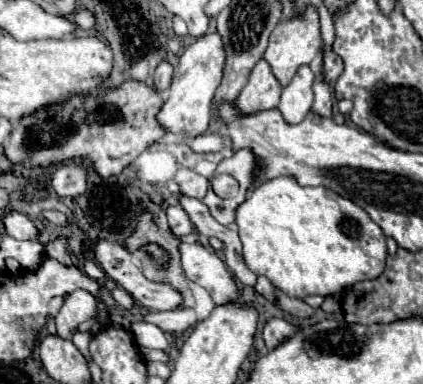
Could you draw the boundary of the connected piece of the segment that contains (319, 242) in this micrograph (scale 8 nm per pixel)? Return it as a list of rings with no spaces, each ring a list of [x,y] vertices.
[[[277,177],[261,183],[251,197],[239,205],[237,225],[247,267],[271,279],[271,283],[289,297],[305,299],[309,295],[331,295],[363,279],[375,279],[385,269],[387,237],[381,227],[353,201],[331,193],[331,189],[301,187],[293,177]]]

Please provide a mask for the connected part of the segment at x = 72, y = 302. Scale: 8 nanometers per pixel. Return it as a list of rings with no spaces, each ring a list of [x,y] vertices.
[[[85,289],[73,291],[73,293],[65,299],[65,303],[63,303],[59,315],[55,317],[57,335],[59,335],[61,339],[71,339],[73,331],[75,331],[81,323],[85,323],[87,319],[95,317],[95,313],[97,313],[97,299],[95,299],[89,291],[85,291]]]

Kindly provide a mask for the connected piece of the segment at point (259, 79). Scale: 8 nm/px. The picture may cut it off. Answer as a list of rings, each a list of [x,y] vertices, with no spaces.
[[[261,59],[249,75],[249,83],[235,99],[235,109],[241,115],[255,115],[267,109],[275,109],[279,105],[279,95],[279,81],[275,81],[275,75],[271,73],[267,61]]]

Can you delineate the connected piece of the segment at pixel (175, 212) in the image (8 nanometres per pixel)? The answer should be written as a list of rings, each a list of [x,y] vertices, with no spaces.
[[[169,207],[169,225],[177,237],[193,233],[193,225],[189,221],[189,215],[181,207]]]

